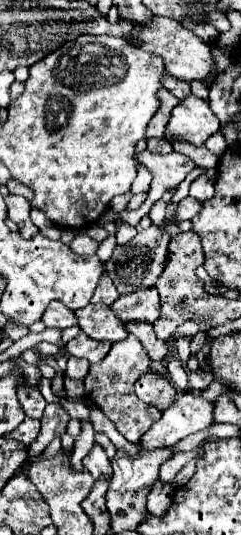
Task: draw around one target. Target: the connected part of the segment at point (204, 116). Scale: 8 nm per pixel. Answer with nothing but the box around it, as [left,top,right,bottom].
[165,94,219,146]

